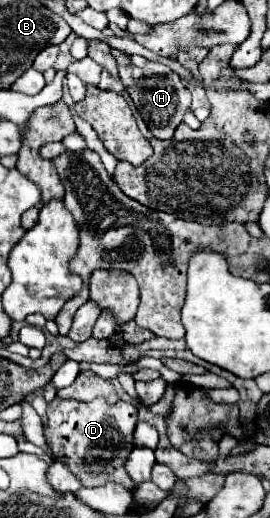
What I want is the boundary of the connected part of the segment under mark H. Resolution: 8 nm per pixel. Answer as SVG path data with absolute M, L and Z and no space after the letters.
M176 72L140 78L136 84L126 86L126 92L130 94L132 102L136 104L138 114L142 116L142 120L146 122L146 126L150 128L154 138L160 138L160 140L166 140L174 134L174 130L182 122L184 112L190 108L190 100L192 100L190 90L184 86L184 82L180 80L180 76Z

